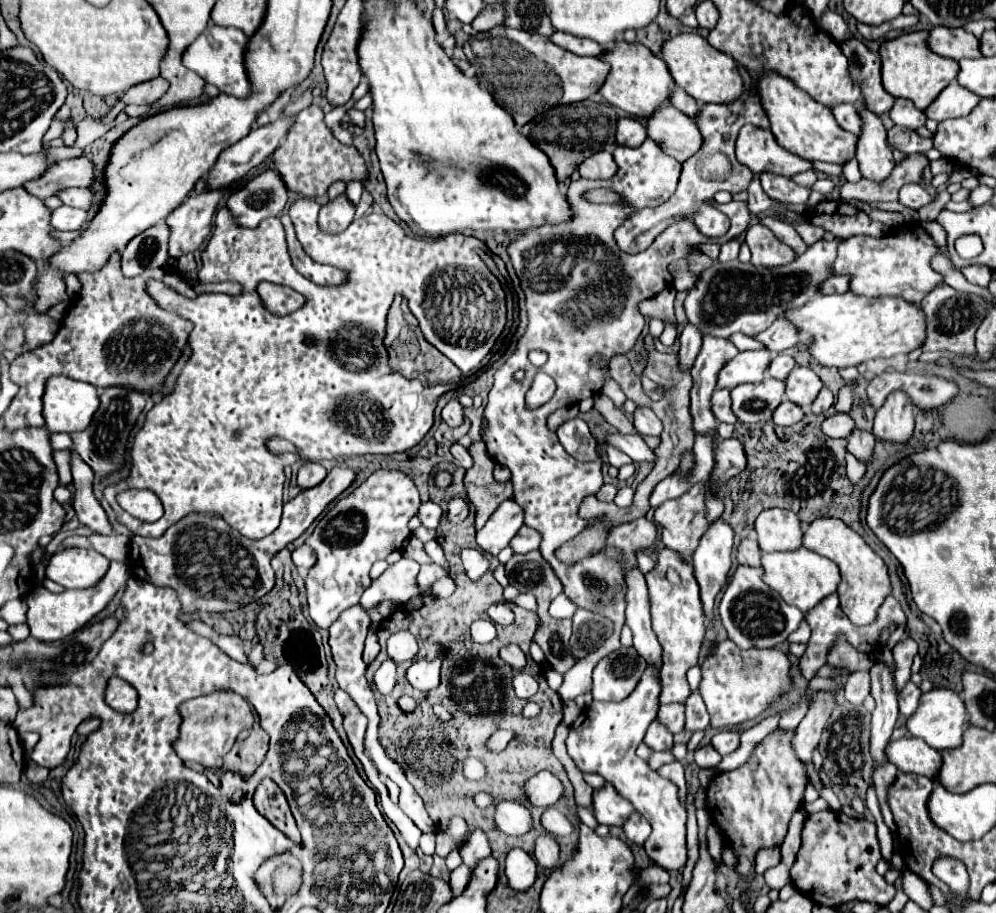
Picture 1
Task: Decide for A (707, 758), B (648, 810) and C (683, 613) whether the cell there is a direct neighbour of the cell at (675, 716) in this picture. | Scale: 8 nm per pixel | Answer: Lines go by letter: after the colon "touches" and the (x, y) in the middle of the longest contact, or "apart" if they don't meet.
A: apart
B: touches (657, 711)
C: touches (673, 702)

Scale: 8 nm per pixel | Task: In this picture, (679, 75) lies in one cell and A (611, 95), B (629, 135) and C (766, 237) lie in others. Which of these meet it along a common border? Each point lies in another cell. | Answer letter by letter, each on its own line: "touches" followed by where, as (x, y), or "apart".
A: touches (668, 69)
B: apart
C: apart

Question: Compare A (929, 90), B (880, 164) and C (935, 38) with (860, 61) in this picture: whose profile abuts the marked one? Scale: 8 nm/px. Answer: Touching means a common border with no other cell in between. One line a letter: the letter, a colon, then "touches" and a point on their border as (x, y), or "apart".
A: touches (881, 78)
B: touches (869, 108)
C: apart

